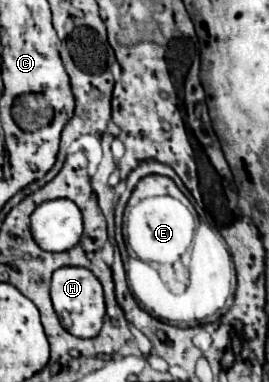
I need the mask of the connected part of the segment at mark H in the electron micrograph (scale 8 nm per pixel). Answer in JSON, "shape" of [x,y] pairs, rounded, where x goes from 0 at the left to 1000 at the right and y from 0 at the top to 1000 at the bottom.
{"shape":[[[238,696],[193,717],[193,796],[201,812],[230,843],[230,853],[290,885],[349,885],[372,859],[379,859],[379,832],[387,832],[387,770],[379,770],[379,743],[372,733],[320,702],[275,702],[275,696]]]}

